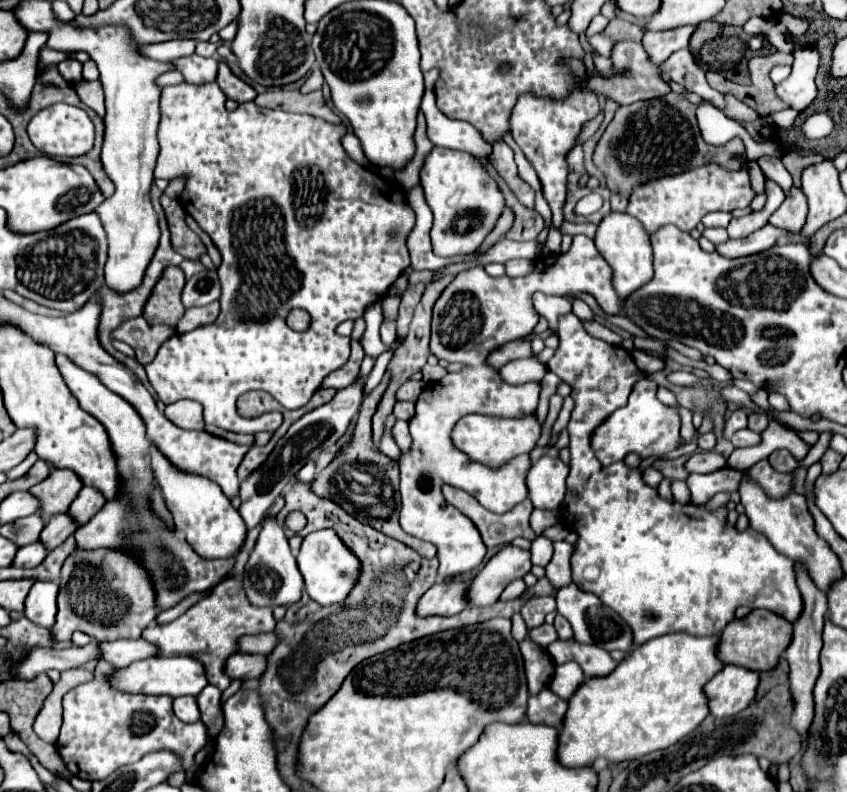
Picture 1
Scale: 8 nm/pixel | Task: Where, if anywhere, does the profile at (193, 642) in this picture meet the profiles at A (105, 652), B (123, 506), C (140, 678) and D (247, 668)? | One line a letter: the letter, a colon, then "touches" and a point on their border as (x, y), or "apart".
A: touches (151, 644)
B: touches (220, 580)
C: touches (190, 657)
D: touches (225, 666)

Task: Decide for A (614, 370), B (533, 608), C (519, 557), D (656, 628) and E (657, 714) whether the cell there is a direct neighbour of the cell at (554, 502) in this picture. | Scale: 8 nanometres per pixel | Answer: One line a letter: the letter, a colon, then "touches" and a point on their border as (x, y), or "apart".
A: touches (566, 478)
B: apart
C: apart
D: touches (563, 500)
E: apart

